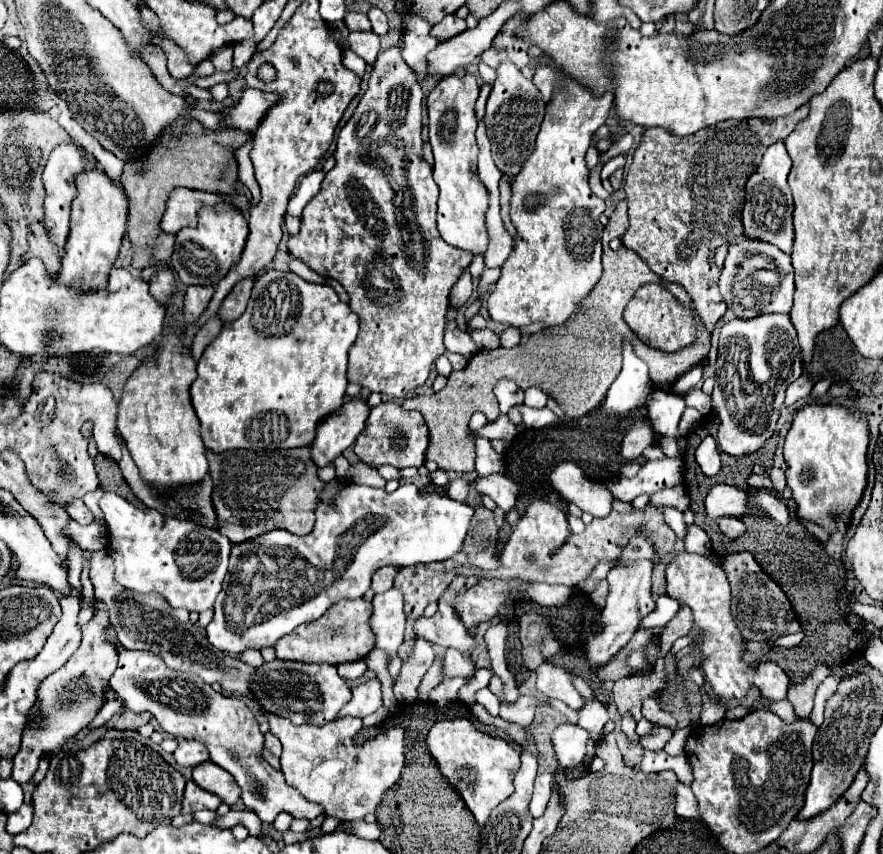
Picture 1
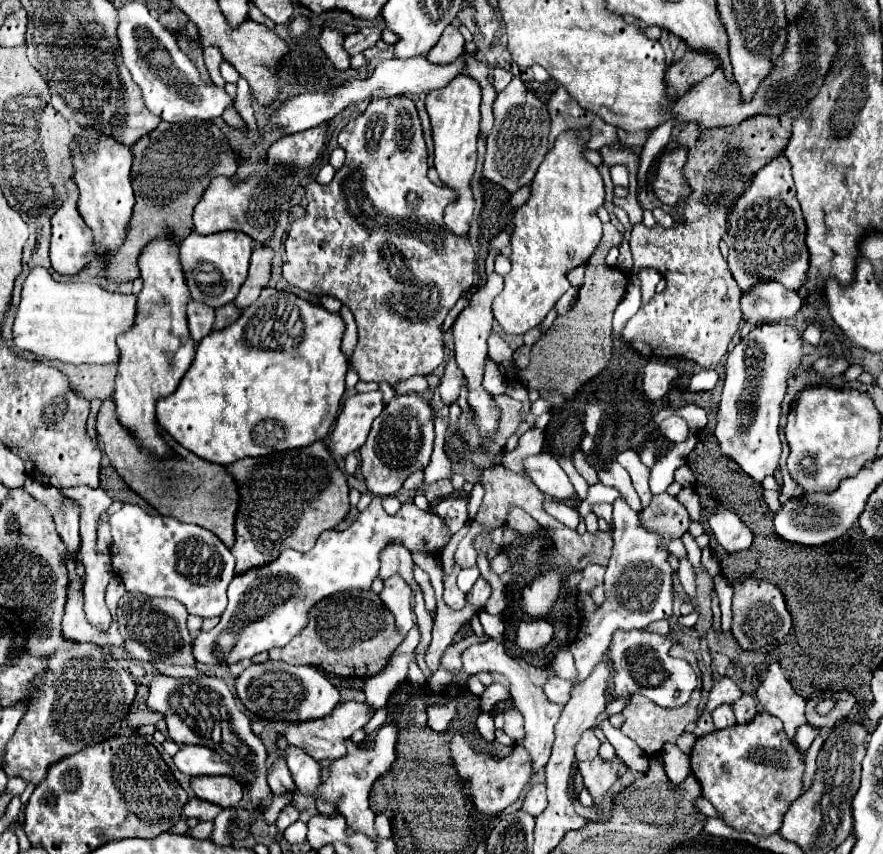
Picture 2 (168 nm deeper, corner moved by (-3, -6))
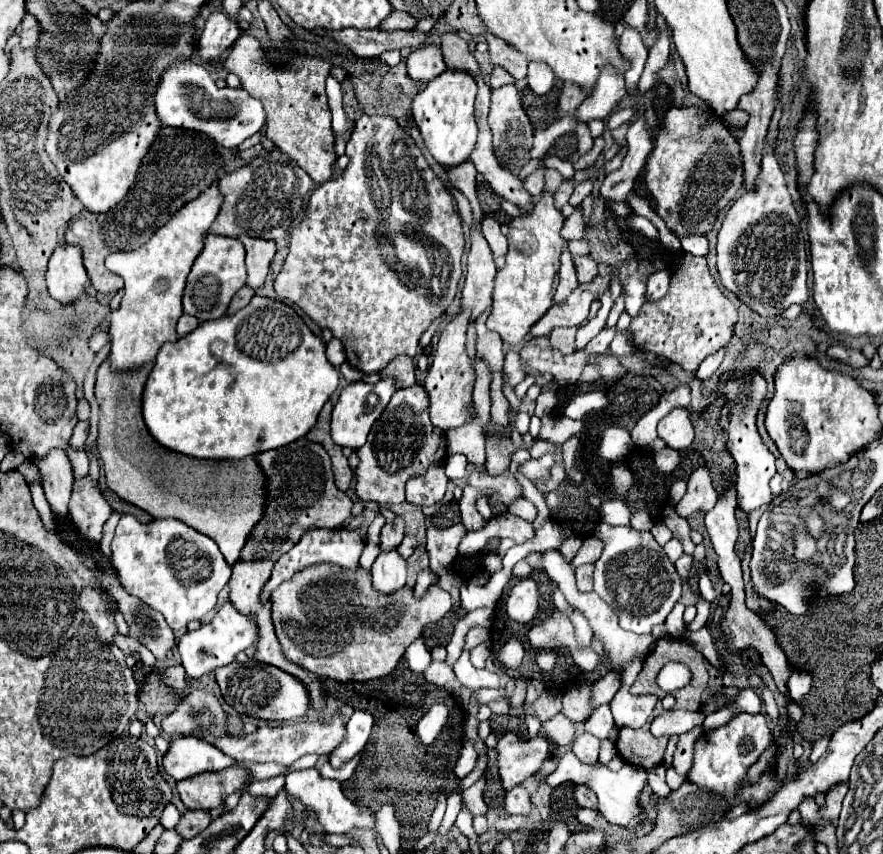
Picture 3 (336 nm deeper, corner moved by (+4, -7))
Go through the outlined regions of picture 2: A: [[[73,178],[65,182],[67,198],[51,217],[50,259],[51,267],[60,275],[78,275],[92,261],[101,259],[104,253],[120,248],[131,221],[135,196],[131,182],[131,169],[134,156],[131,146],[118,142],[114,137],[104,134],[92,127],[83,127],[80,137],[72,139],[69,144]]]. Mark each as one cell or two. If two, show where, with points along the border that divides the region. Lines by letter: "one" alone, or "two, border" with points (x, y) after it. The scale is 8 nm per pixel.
A: two, border (72, 178), (78, 192), (76, 208), (91, 231), (93, 247), (98, 257)

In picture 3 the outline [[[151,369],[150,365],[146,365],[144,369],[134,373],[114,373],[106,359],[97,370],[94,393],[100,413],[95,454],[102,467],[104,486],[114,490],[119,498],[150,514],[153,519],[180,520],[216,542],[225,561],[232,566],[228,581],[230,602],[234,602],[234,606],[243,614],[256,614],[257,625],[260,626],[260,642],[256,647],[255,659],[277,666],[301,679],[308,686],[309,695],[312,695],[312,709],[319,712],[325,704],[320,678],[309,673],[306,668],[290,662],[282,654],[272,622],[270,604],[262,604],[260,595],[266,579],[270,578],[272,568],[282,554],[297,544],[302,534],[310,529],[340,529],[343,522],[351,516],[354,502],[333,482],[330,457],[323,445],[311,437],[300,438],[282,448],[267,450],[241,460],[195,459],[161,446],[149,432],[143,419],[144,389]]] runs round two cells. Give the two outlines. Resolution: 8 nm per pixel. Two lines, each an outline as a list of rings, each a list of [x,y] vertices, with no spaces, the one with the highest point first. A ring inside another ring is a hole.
[[[106,359],[97,370],[94,393],[100,413],[95,454],[102,467],[104,486],[150,514],[153,519],[174,518],[209,536],[216,542],[225,561],[233,566],[240,557],[241,547],[245,545],[250,530],[264,511],[266,493],[263,473],[254,456],[241,460],[195,459],[161,446],[143,419],[144,389],[151,369],[150,365],[146,365],[134,373],[114,373]]]
[[[304,437],[282,448],[254,455],[265,478],[264,511],[261,519],[258,519],[250,530],[245,545],[241,547],[240,557],[233,564],[228,581],[230,602],[234,602],[234,606],[243,614],[256,614],[257,625],[260,626],[260,642],[256,647],[255,659],[277,666],[280,670],[301,679],[301,682],[308,686],[309,695],[312,695],[312,709],[318,712],[325,704],[325,693],[322,691],[320,678],[309,673],[306,668],[290,662],[282,654],[272,622],[270,604],[262,604],[260,595],[266,579],[270,578],[272,568],[282,554],[297,544],[302,534],[310,529],[340,529],[352,514],[354,502],[333,482],[332,463],[325,451],[322,444],[311,437]]]

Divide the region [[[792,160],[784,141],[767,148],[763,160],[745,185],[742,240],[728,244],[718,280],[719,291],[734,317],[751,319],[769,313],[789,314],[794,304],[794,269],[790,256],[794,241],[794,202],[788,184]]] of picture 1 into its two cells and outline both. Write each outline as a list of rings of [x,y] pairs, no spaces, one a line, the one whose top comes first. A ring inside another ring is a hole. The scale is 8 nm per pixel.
[[[777,141],[767,148],[763,160],[745,185],[746,200],[742,211],[743,238],[762,239],[790,254],[794,241],[792,213],[794,202],[788,184],[792,160],[784,141]]]
[[[742,238],[728,244],[718,280],[719,291],[734,317],[751,319],[769,313],[789,314],[794,304],[794,269],[790,254],[762,239]]]

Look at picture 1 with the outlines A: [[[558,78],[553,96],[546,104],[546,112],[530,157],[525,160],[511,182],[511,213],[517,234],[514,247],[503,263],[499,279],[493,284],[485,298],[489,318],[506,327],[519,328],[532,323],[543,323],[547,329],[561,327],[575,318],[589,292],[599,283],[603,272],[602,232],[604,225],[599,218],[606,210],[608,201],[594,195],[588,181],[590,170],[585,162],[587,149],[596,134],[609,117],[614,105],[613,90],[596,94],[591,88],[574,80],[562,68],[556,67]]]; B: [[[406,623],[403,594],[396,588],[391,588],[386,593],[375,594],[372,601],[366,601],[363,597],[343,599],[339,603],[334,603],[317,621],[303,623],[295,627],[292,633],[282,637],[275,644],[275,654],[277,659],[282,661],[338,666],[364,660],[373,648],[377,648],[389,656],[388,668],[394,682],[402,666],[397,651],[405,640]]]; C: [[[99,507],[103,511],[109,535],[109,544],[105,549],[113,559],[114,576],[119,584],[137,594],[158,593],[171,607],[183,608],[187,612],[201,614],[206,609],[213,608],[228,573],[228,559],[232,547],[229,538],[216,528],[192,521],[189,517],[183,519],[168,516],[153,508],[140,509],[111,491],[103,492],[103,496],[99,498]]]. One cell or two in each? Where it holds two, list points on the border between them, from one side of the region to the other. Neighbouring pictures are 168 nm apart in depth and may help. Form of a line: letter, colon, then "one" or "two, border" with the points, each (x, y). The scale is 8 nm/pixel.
A: one
B: two, border (372, 601), (368, 622), (369, 629), (374, 637), (374, 647)
C: one

